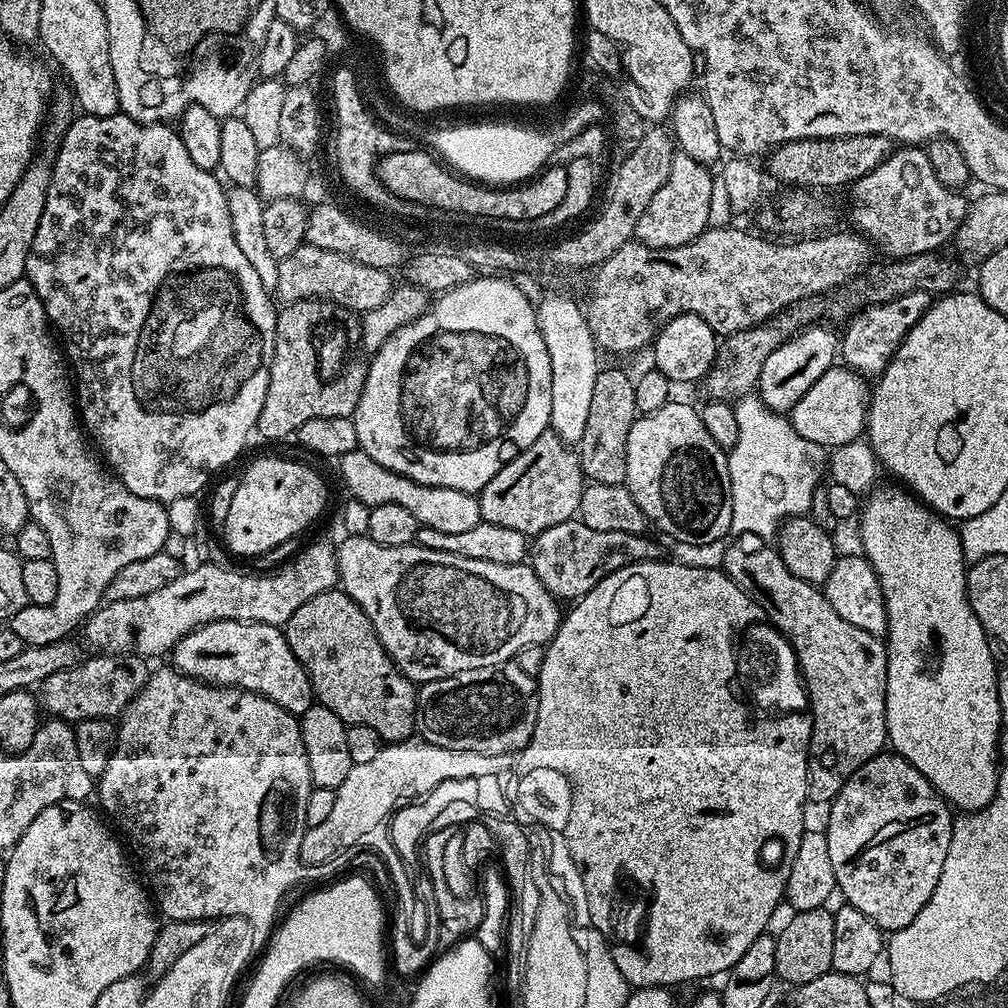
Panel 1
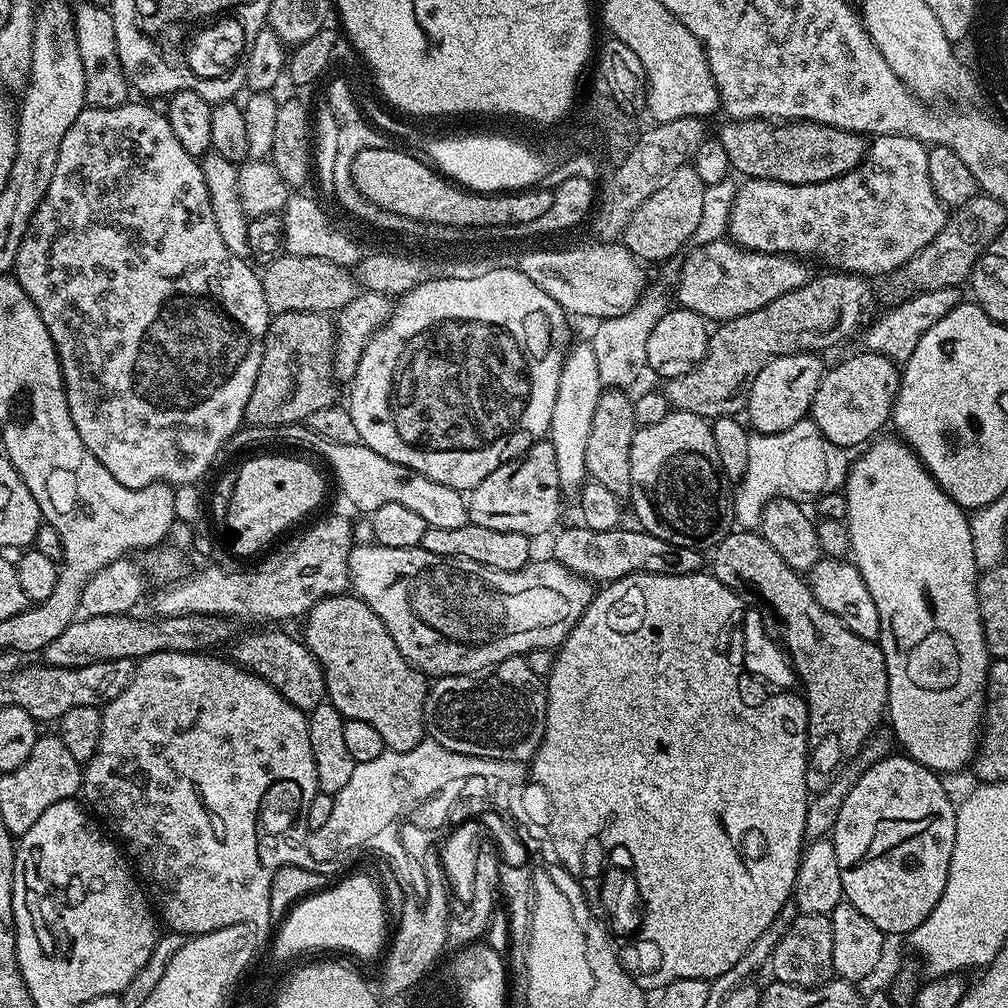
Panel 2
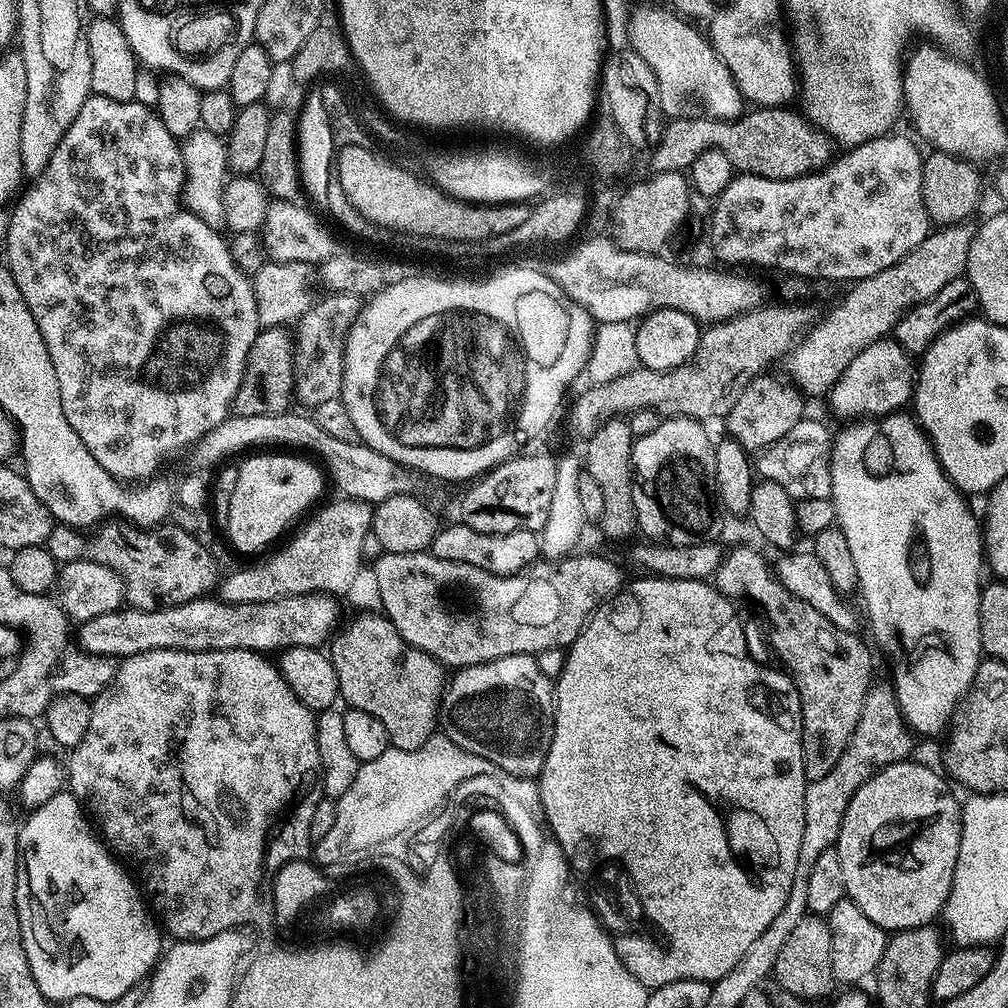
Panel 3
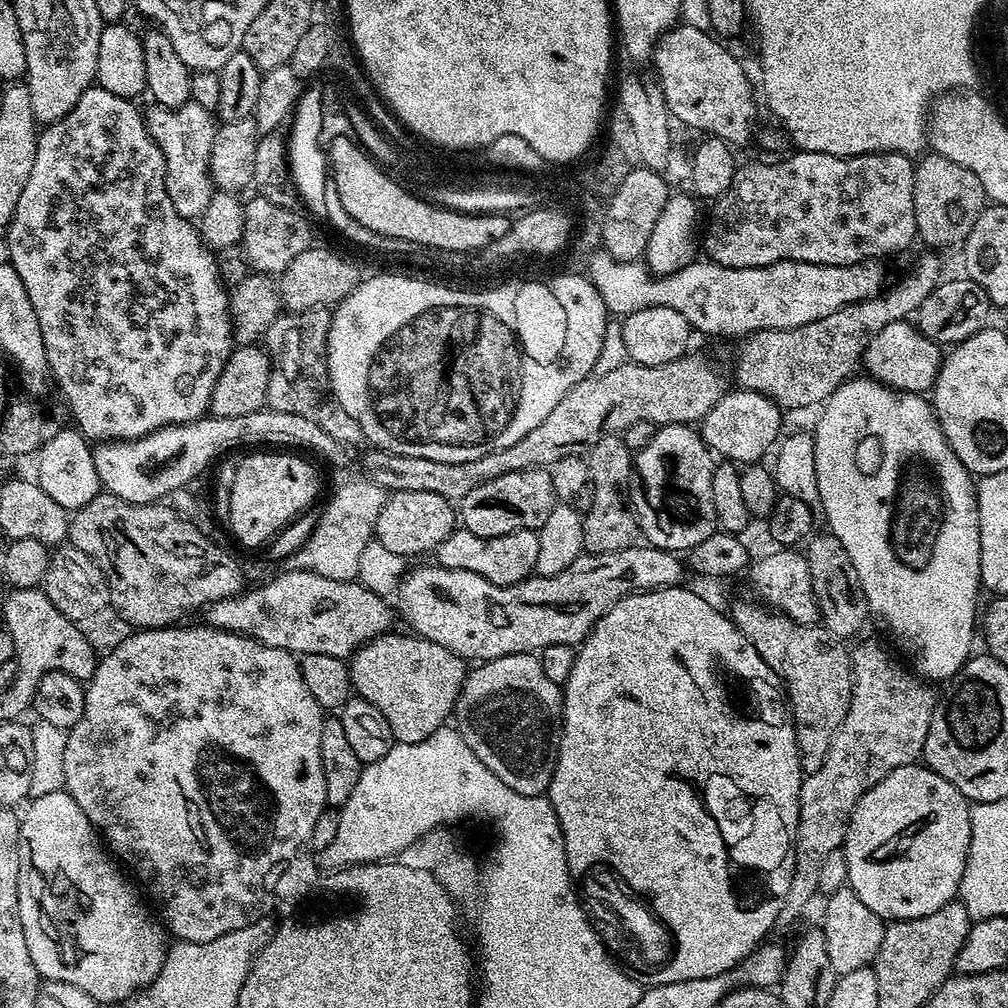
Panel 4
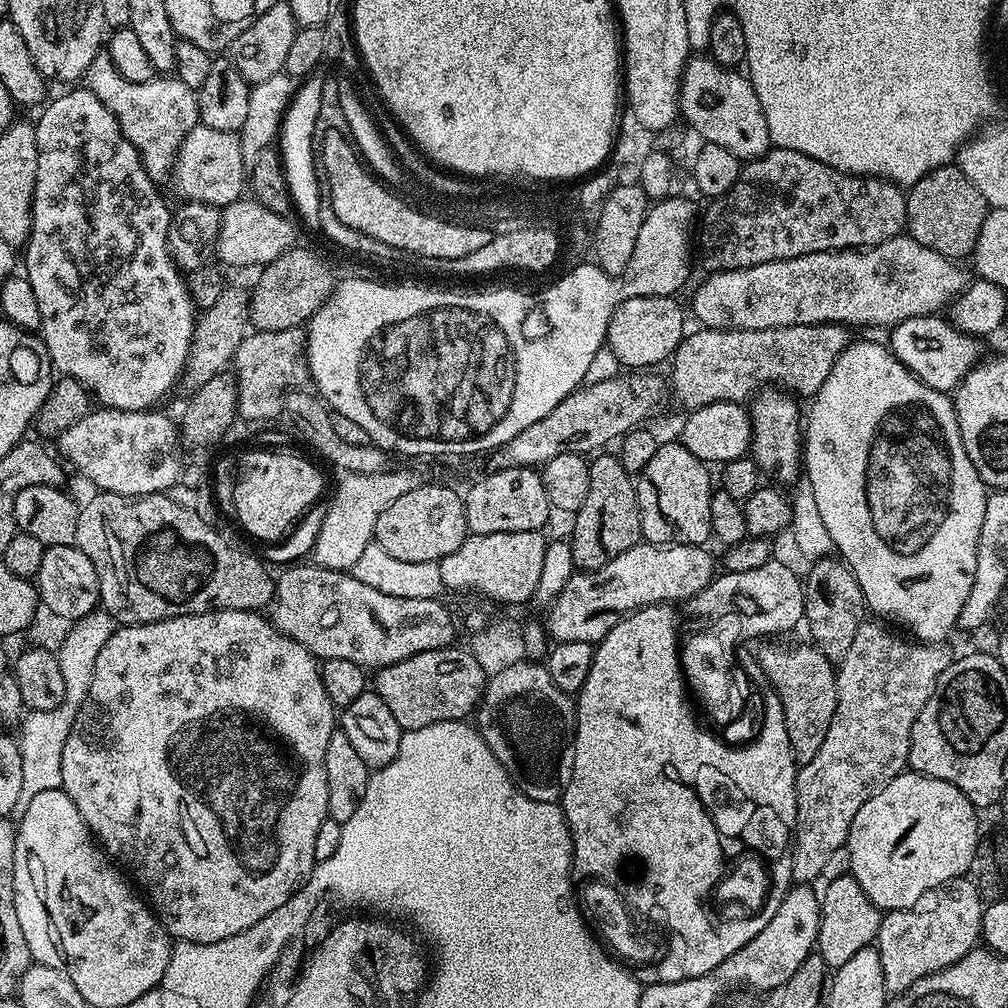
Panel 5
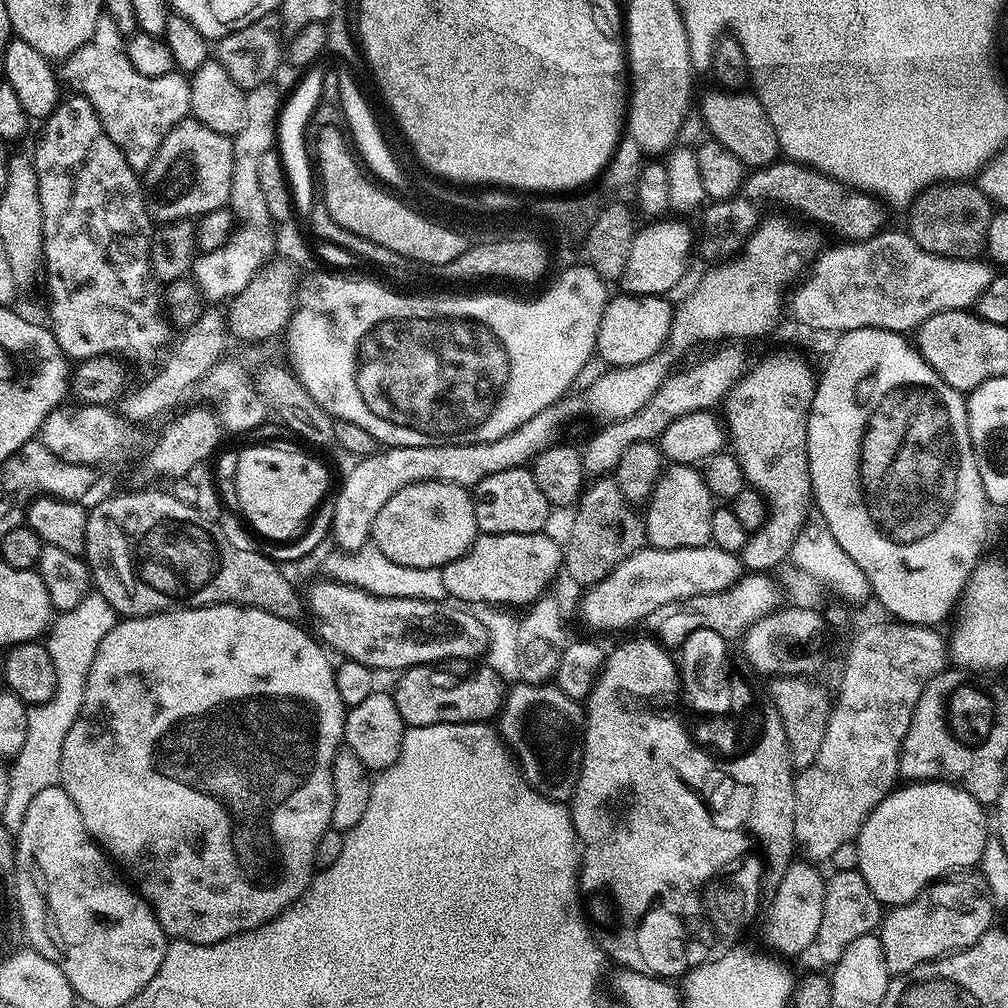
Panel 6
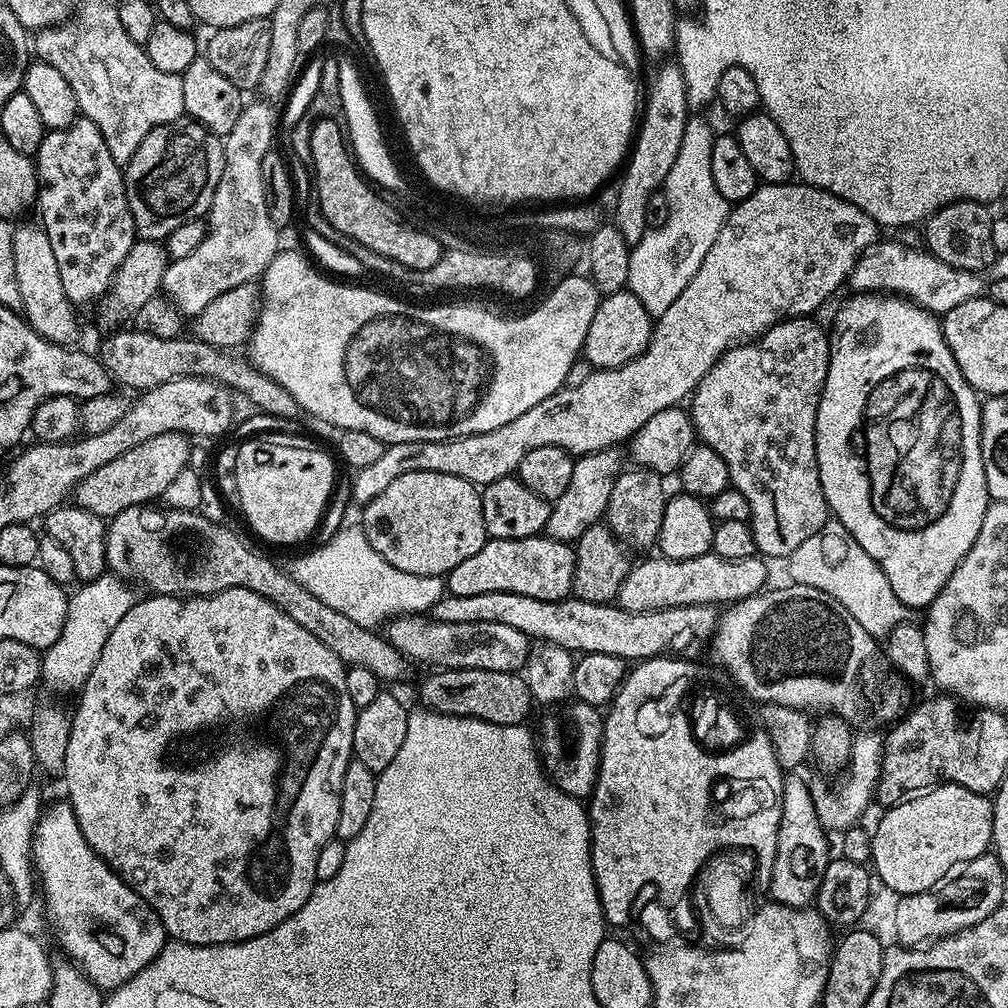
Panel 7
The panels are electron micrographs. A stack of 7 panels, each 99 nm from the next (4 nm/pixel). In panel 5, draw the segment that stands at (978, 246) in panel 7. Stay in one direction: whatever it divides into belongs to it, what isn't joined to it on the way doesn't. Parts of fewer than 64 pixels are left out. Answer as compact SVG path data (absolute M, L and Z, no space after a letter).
M950 163L930 170L907 189L906 195L907 235L922 242L922 246L930 246L930 250L942 254L947 260L960 262L963 256L964 259L971 257L989 207L986 198L978 194L974 182L966 178L959 166Z

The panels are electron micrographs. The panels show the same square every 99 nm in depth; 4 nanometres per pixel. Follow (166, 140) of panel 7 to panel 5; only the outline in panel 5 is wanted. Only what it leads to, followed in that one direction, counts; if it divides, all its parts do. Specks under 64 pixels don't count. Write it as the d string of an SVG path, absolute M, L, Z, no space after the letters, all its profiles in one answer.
M197 124L190 134L186 134L178 150L171 180L181 196L179 199L184 202L197 200L222 210L230 202L241 199L246 192L246 169L239 135L226 130L210 130L210 126Z

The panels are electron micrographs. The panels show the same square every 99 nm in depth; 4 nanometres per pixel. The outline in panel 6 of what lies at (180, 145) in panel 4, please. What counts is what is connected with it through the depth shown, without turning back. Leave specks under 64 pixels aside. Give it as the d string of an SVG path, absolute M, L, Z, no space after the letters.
M107 14L100 15L90 39L65 58L59 65L58 72L63 83L67 87L69 84L75 95L86 98L86 102L90 102L90 106L94 106L94 110L102 122L102 130L106 130L110 142L114 142L114 146L118 146L118 150L122 150L126 162L137 174L142 174L148 168L162 138L166 138L169 130L178 122L185 120L190 112L189 77L184 74L170 76L138 74L138 70L134 70L128 57L125 37L120 35L118 26L114 26L114 22Z

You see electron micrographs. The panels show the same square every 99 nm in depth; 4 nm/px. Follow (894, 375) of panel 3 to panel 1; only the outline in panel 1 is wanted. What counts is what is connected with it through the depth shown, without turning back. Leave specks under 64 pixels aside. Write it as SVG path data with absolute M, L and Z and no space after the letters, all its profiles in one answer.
M847 366L830 367L802 398L798 398L790 413L792 429L802 434L802 438L821 444L825 450L837 448L861 439L868 422L869 403L870 384L861 373Z

